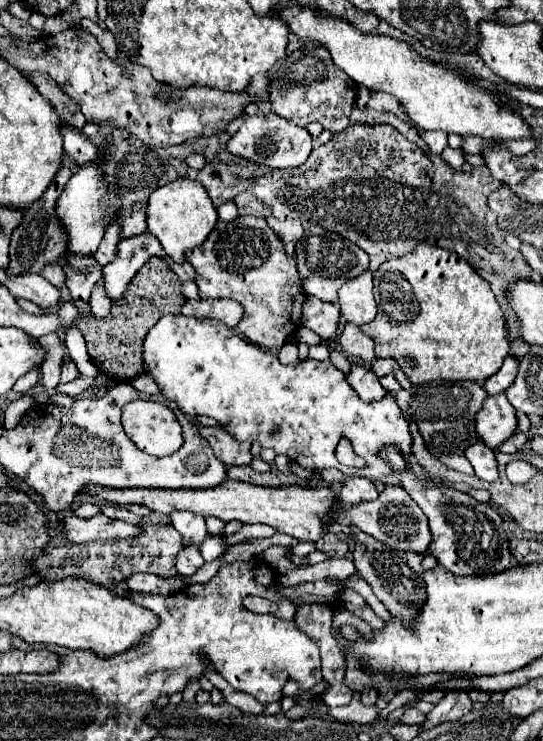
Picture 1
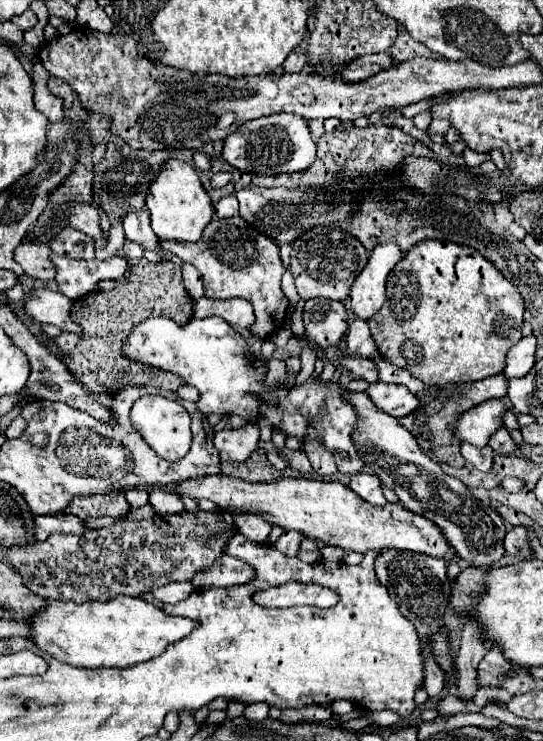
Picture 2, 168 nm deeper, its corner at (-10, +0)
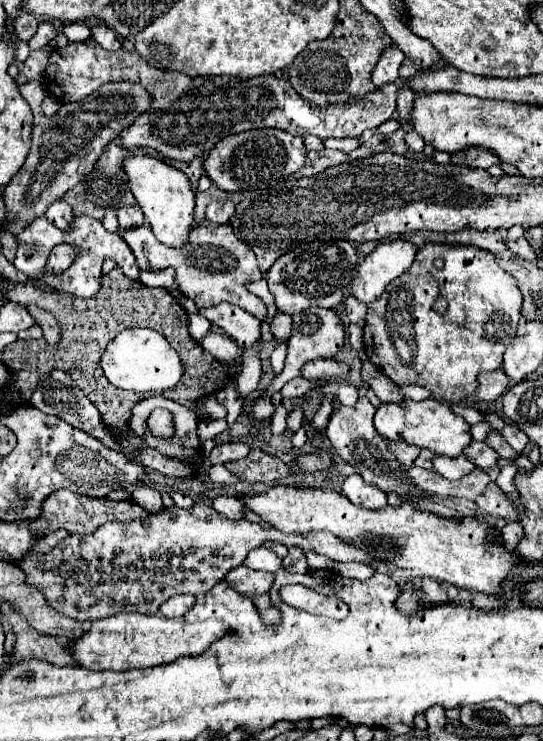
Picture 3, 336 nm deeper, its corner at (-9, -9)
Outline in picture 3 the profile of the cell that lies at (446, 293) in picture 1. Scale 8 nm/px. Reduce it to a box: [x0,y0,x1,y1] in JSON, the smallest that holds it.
[365,243,521,403]

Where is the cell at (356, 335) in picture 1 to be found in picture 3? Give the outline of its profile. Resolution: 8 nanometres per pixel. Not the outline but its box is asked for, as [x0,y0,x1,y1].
[349,325,363,351]

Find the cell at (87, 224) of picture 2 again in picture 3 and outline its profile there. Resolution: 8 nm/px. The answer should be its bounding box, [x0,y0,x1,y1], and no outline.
[45,201,73,229]

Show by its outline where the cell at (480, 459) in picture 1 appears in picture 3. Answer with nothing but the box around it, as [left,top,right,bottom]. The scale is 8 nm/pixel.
[431,455,475,481]

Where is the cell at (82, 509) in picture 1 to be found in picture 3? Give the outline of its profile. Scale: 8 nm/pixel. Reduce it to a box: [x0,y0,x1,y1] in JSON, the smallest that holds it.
[29,489,151,537]

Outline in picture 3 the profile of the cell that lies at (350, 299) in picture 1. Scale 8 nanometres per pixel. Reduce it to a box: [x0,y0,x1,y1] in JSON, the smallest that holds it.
[351,237,417,303]

